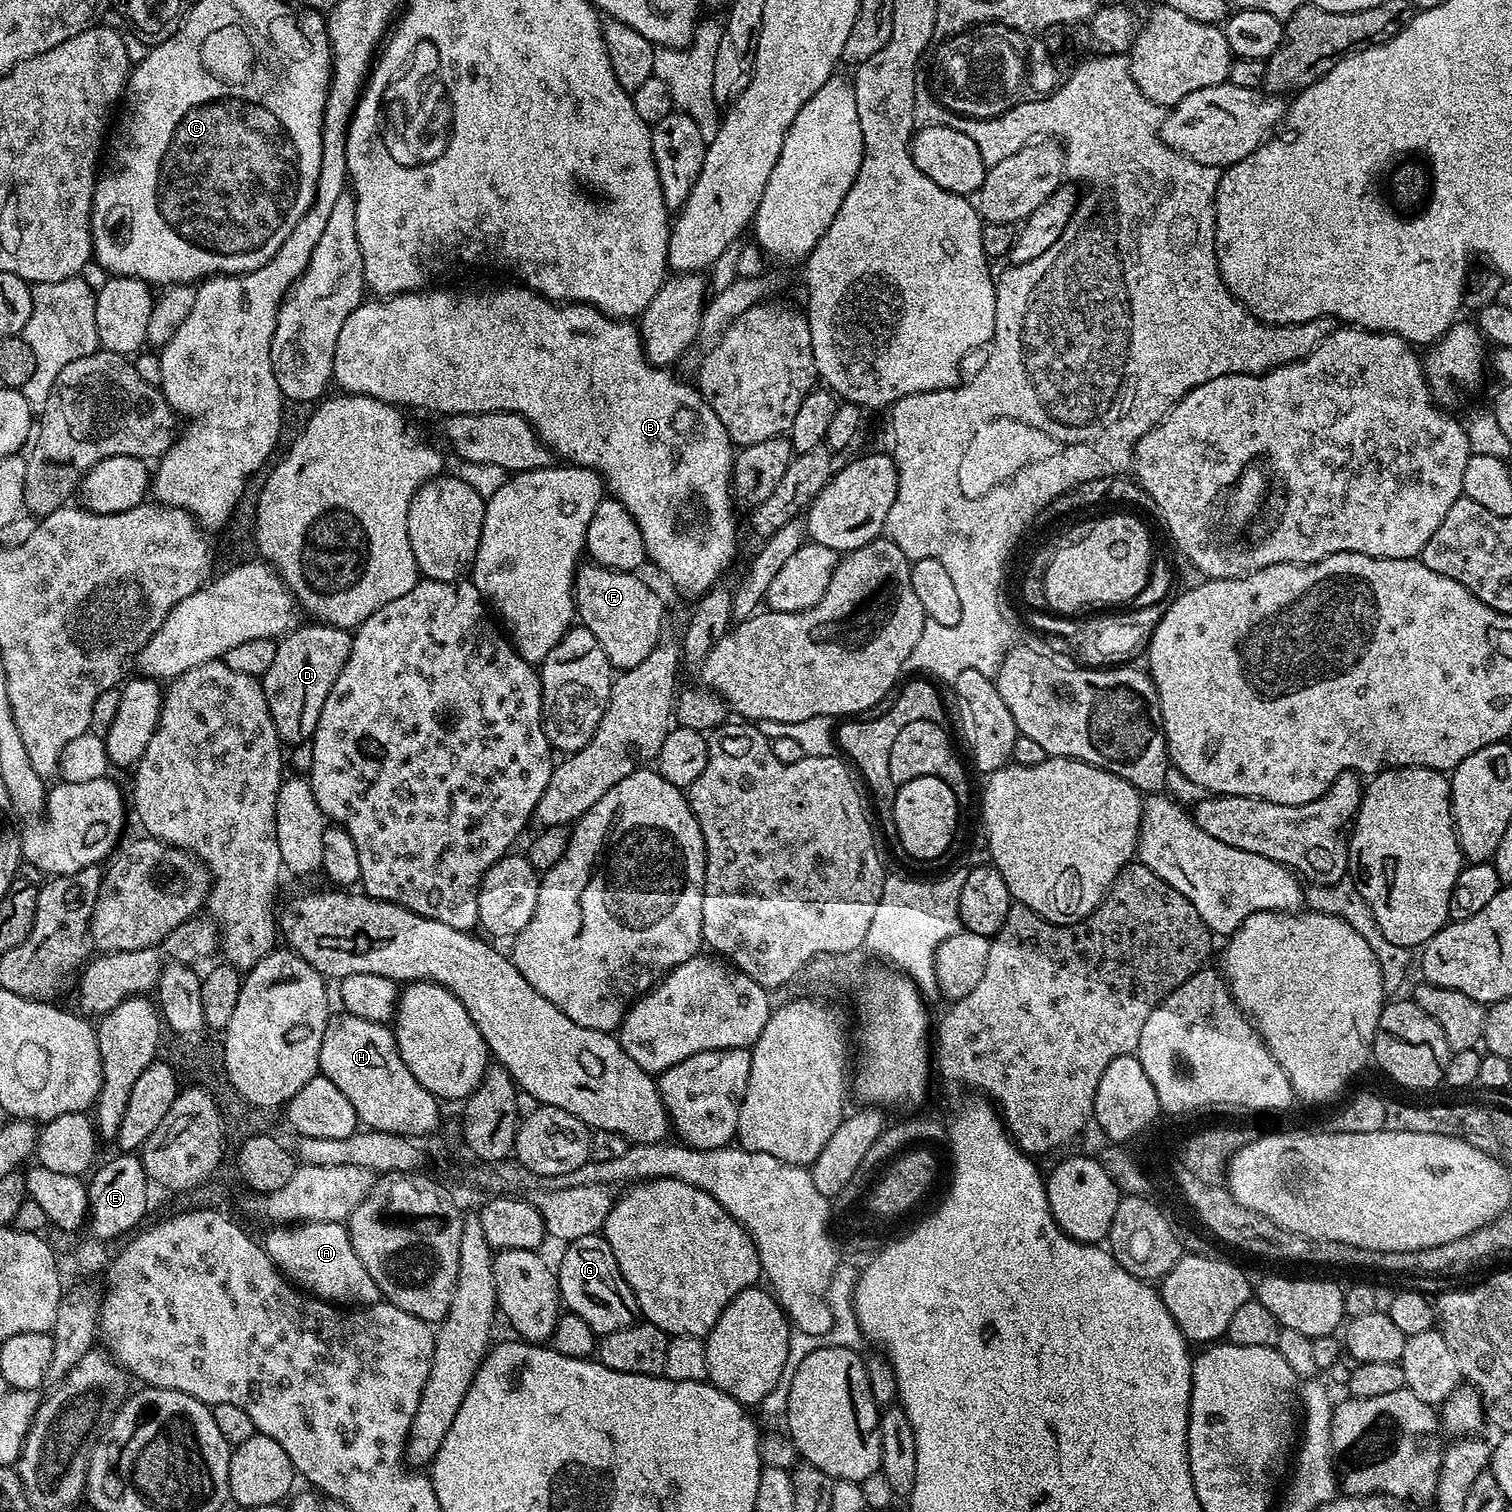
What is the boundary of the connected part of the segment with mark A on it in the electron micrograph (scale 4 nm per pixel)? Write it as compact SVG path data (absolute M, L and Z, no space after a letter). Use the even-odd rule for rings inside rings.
M334 1221L296 1222L291 1226L272 1226L262 1236L262 1246L274 1266L295 1287L318 1300L337 1306L367 1306L381 1299L374 1278L362 1266L354 1246L350 1246L348 1229Z

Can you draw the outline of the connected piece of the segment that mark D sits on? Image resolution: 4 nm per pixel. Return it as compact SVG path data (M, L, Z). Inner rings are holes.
M308 622L308 625L297 626L277 643L274 650L274 663L262 677L266 706L270 706L270 718L278 730L281 741L285 745L295 746L311 741L314 730L318 726L318 718L322 714L322 706L326 702L326 694L330 694L330 686L334 686L334 678L346 666L346 658L350 658L350 646L353 633L346 628L323 622Z

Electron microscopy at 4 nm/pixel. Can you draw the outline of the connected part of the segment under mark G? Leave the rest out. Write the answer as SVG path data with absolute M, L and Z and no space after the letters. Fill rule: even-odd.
M603 1235L567 1241L565 1248L568 1249L560 1256L560 1268L558 1264L555 1269L563 1307L582 1318L582 1322L586 1322L586 1326L590 1326L597 1337L637 1323L636 1299L626 1278L622 1278L618 1262L614 1262L614 1254Z

